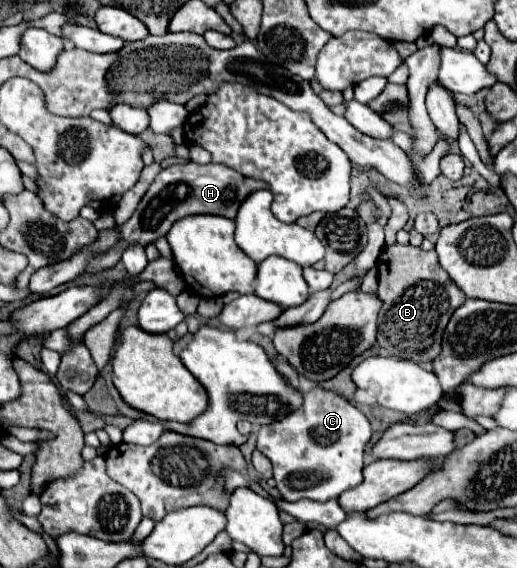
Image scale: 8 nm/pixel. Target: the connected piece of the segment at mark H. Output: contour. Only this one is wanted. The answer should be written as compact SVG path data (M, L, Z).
M196 162L174 164L156 176L152 186L144 194L144 198L140 200L136 212L132 214L132 218L122 226L116 226L116 230L120 234L118 242L110 250L94 252L88 258L84 274L94 274L94 272L114 268L120 262L122 250L126 250L126 246L138 244L138 246L146 248L148 244L166 236L170 226L178 218L186 218L186 216L194 216L194 214L214 214L214 216L226 216L226 218L234 220L238 206L248 198L248 194L252 194L254 190L264 190L264 188L266 188L266 182L246 178L226 166L196 164Z

